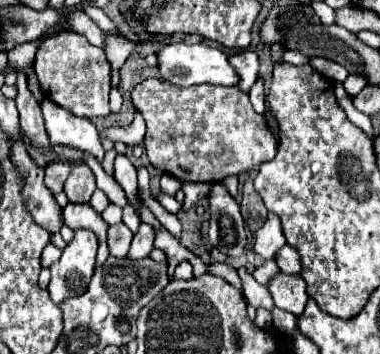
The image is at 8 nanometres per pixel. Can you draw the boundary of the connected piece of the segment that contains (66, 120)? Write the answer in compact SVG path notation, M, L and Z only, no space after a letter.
M43 100L41 108L43 108L43 116L45 116L49 142L53 146L77 148L81 152L89 152L91 156L95 156L99 164L103 162L105 150L101 146L99 132L89 118L77 118L69 110L65 110L49 100Z

